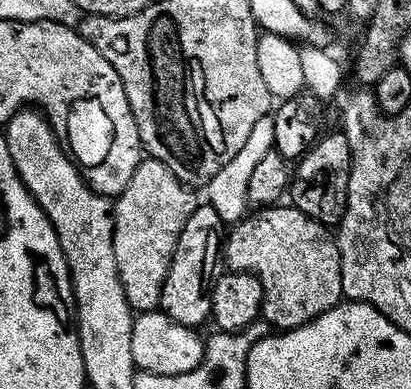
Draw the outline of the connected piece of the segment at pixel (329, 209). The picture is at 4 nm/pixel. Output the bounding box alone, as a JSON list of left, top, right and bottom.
[290,132,351,227]

